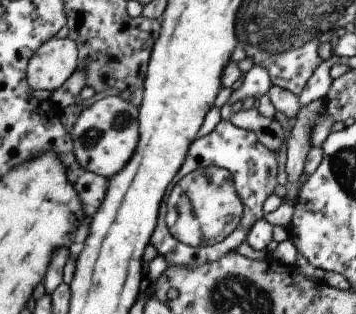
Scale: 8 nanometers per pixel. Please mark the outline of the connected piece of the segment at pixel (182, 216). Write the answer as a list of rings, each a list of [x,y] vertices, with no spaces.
[[[220,120],[210,133],[192,140],[187,147],[183,162],[172,179],[172,185],[161,201],[155,228],[150,234],[148,244],[156,249],[157,255],[163,257],[168,266],[188,268],[201,266],[207,262],[206,259],[234,252],[245,240],[252,224],[263,217],[264,200],[276,187],[278,171],[274,157],[274,153],[260,145],[255,133],[236,127],[229,121]]]

